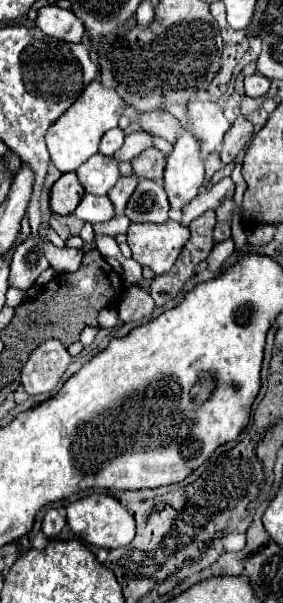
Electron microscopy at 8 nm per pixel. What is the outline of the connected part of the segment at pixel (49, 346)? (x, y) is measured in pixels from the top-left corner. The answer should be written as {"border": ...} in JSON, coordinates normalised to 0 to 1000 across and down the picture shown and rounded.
{"border":[[[208,564],[152,567],[74,614],[74,637],[102,657],[180,650],[251,600],[244,584]]]}

